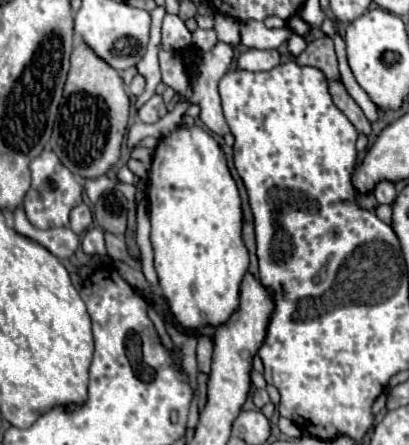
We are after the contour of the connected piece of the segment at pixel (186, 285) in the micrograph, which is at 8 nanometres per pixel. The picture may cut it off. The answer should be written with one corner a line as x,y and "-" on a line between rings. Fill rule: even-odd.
180,126
158,142
150,168
148,200
154,266
176,322
186,330
222,324
238,308
240,282
250,258
240,238
240,194
210,132
202,126

